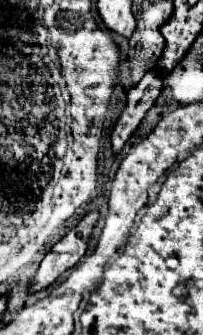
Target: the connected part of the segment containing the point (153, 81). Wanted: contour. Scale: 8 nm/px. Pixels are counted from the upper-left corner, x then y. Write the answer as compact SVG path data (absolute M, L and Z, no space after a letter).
M150 70L148 74L144 74L144 78L128 92L126 106L124 106L124 110L112 130L112 136L110 136L114 156L122 150L122 146L134 134L134 130L142 122L144 114L154 106L160 92L162 92L162 76L158 70Z

